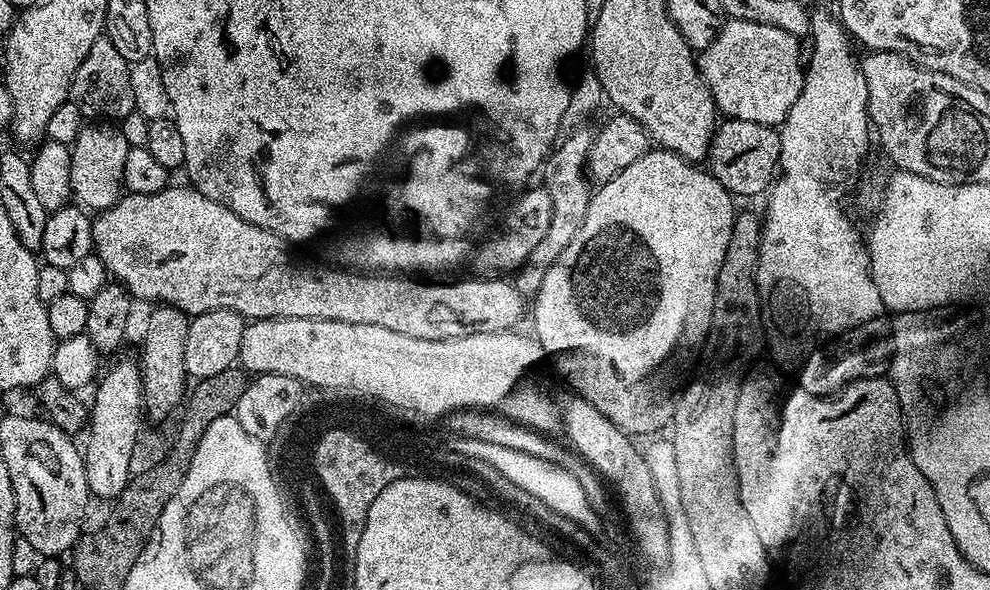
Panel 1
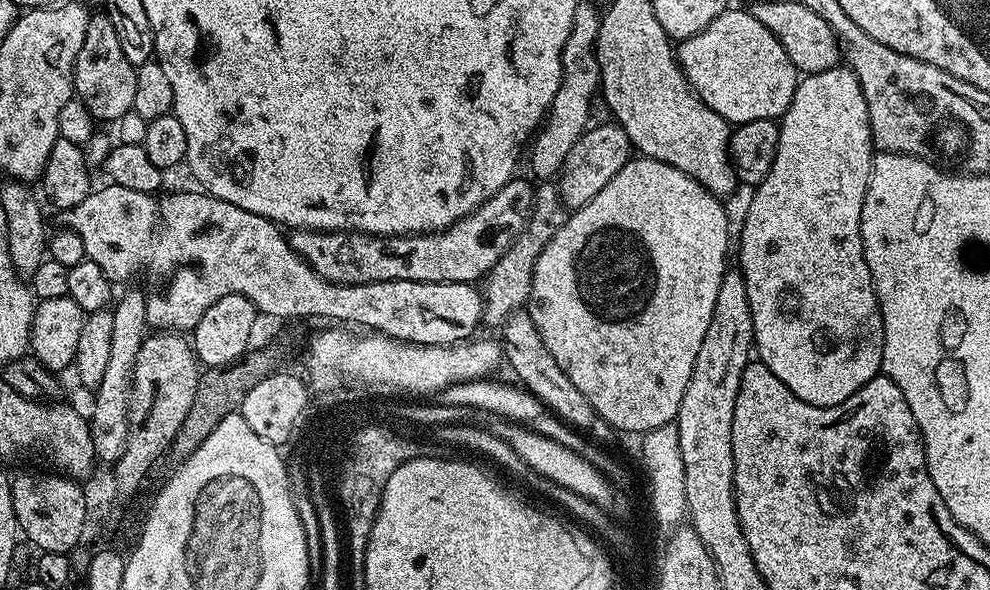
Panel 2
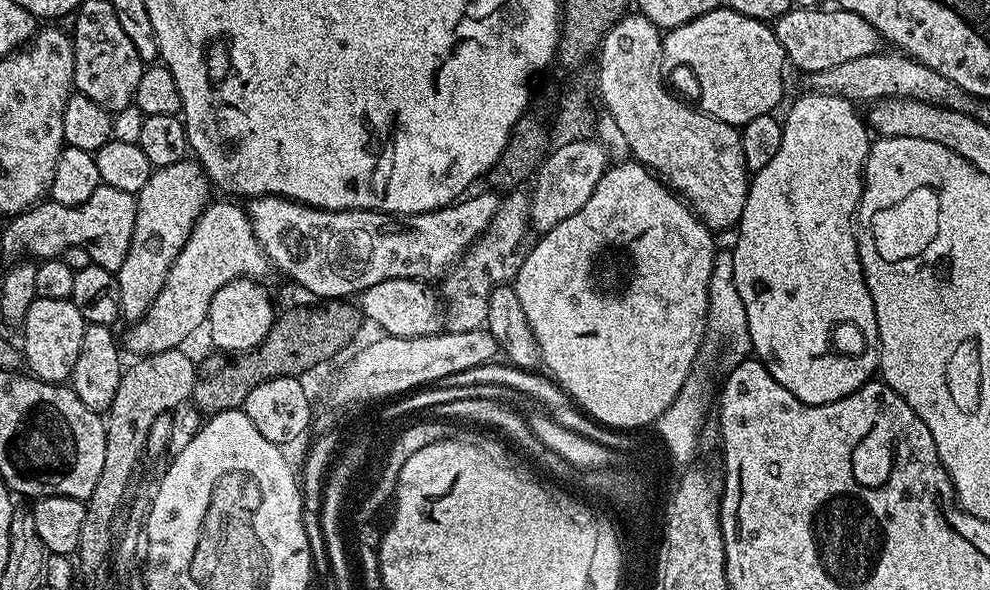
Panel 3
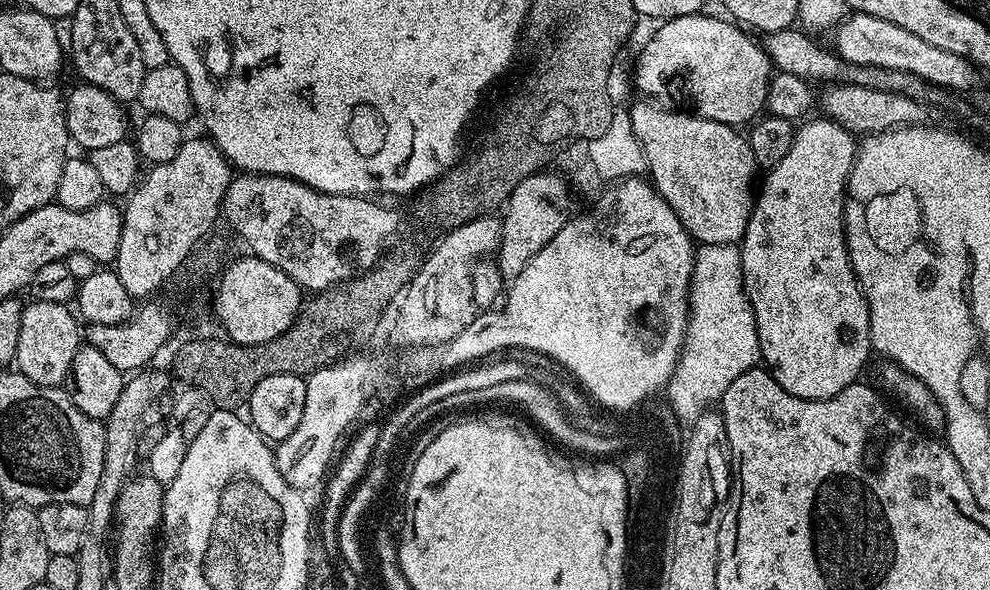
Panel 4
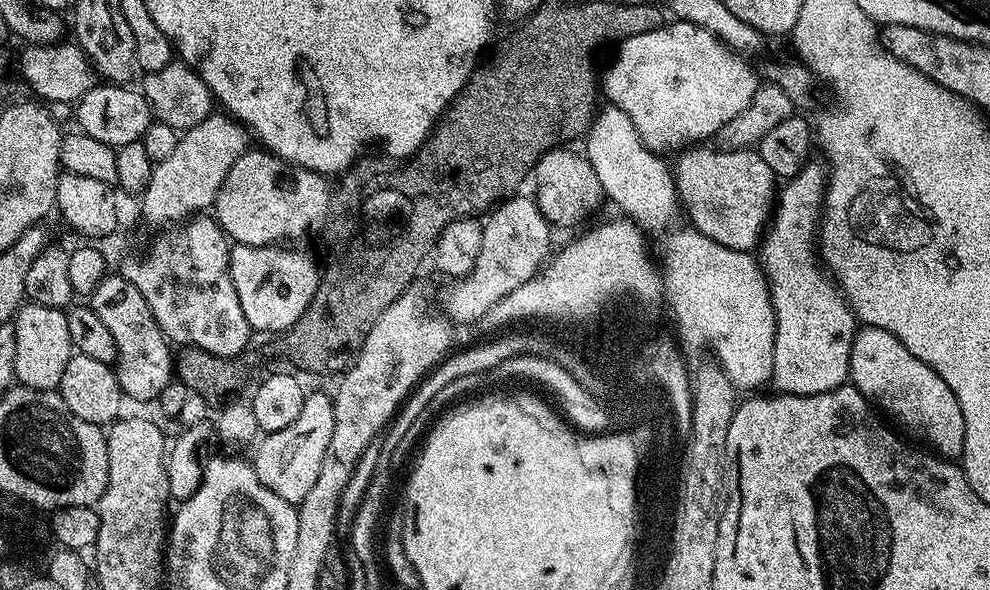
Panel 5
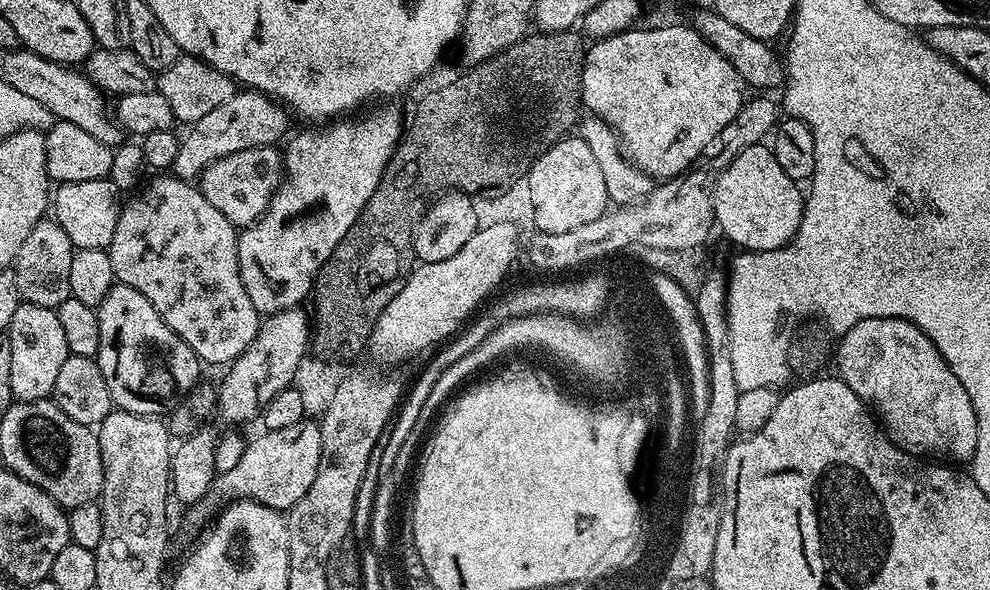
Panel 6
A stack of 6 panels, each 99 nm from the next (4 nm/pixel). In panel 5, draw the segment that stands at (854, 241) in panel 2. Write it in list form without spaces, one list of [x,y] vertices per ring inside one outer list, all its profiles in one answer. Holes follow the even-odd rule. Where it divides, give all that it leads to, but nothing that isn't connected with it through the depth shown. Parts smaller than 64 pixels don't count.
[[[809,162],[804,169],[779,189],[768,227],[758,245],[760,267],[768,280],[772,310],[776,319],[771,383],[780,394],[822,394],[841,388],[849,379],[850,350],[858,331],[858,321],[835,280],[826,271],[818,255],[818,225],[824,206],[828,173],[823,163]]]

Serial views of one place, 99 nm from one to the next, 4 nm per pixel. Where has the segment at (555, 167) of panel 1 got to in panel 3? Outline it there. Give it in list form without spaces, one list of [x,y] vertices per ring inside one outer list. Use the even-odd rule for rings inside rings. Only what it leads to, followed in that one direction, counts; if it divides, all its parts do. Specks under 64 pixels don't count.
[[[512,190],[501,199],[500,209],[494,214],[490,226],[443,277],[442,300],[446,305],[446,324],[451,331],[465,332],[484,328],[490,315],[488,299],[492,296],[492,287],[495,284],[511,285],[518,270],[522,270],[522,262],[534,243],[534,232],[528,215],[530,200],[522,193],[520,190]]]

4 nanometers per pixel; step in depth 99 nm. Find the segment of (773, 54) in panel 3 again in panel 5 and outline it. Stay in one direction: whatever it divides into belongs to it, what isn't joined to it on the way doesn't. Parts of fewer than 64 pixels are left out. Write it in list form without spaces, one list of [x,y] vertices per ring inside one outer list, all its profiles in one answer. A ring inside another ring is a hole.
[[[672,22],[669,28],[661,26],[631,36],[621,40],[615,52],[612,65],[602,72],[603,95],[604,92],[608,95],[607,103],[626,110],[644,145],[657,154],[675,153],[685,146],[711,141],[730,118],[735,118],[743,108],[750,106],[750,98],[754,98],[754,90],[758,87],[756,72],[745,57],[728,48],[714,34],[693,24]]]

